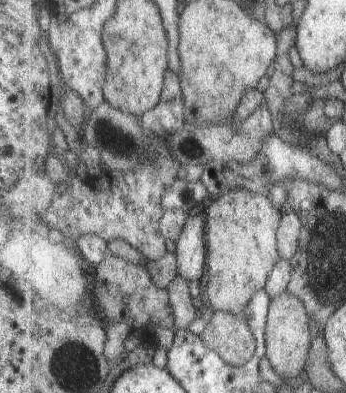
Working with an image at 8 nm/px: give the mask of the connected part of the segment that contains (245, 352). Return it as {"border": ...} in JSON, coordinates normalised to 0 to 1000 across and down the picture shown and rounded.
{"border":[[[627,791],[595,840],[581,850],[607,883],[676,929],[705,929],[746,896],[746,865],[717,804]]]}

